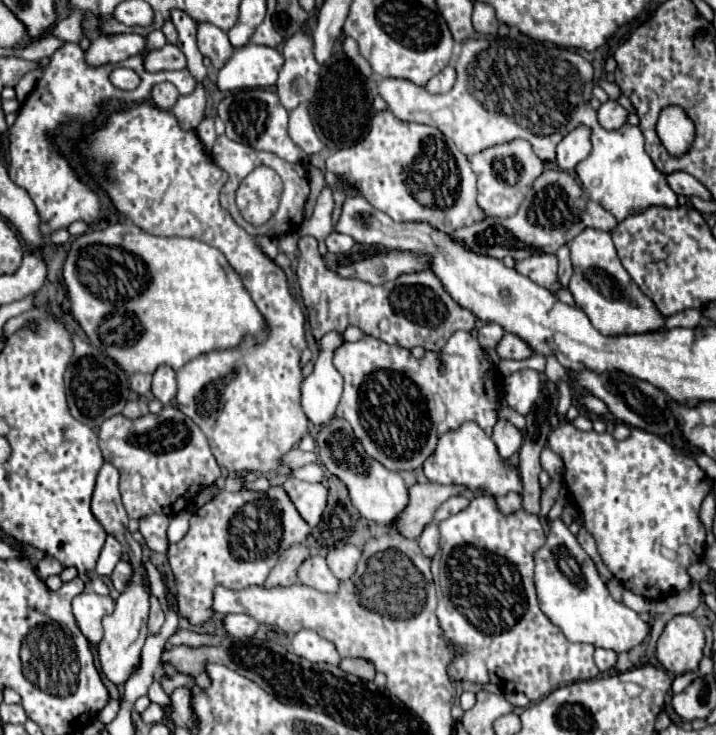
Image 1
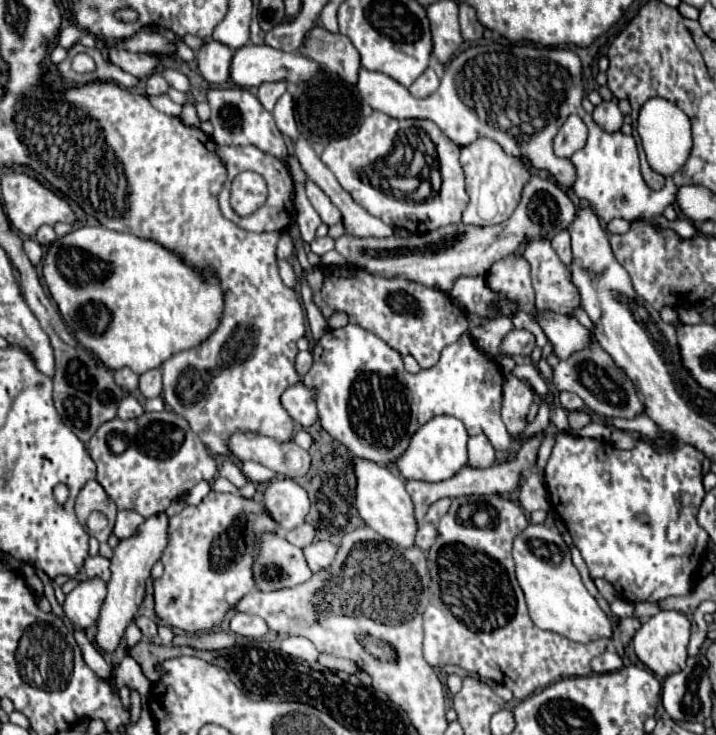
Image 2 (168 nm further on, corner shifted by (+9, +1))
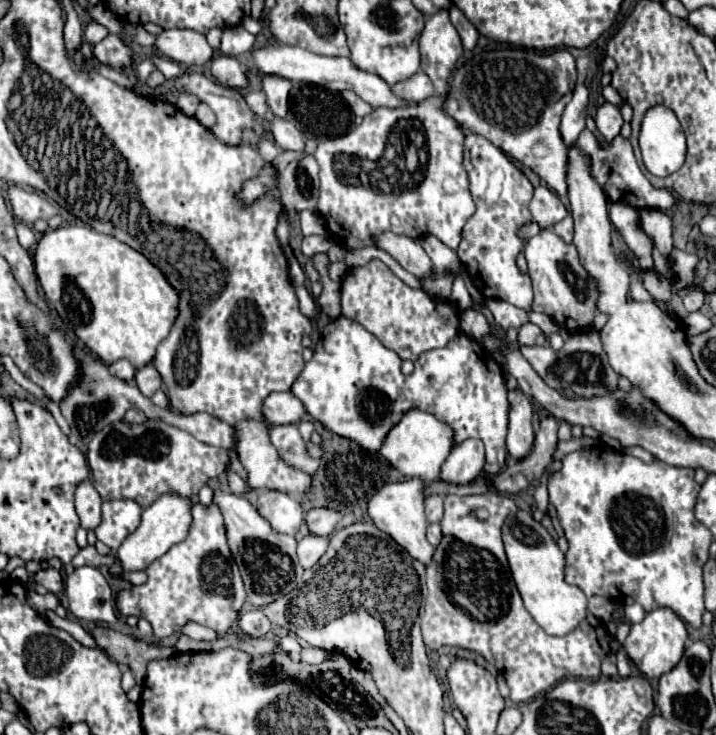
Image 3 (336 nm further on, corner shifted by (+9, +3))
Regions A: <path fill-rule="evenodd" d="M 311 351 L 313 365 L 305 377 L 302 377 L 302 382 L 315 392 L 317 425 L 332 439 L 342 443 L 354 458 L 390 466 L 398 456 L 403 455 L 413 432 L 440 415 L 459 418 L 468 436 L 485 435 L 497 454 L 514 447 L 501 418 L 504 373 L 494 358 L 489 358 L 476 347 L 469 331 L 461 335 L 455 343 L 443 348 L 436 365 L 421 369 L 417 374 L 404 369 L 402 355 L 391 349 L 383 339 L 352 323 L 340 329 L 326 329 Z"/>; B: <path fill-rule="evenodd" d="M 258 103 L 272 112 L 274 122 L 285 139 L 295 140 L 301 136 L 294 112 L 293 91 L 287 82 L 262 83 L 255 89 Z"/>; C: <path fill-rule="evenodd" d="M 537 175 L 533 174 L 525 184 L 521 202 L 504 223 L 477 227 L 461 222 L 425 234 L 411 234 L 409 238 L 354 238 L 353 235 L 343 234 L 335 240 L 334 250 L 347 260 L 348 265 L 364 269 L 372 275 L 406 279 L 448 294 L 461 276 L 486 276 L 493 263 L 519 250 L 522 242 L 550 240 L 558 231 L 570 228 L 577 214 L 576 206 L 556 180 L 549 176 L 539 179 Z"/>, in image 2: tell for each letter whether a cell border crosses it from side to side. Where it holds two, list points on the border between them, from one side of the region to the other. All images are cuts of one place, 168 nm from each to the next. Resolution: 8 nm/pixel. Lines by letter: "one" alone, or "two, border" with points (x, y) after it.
A: one
B: two, border (290, 90), (286, 91), (274, 103), (272, 112)
C: one

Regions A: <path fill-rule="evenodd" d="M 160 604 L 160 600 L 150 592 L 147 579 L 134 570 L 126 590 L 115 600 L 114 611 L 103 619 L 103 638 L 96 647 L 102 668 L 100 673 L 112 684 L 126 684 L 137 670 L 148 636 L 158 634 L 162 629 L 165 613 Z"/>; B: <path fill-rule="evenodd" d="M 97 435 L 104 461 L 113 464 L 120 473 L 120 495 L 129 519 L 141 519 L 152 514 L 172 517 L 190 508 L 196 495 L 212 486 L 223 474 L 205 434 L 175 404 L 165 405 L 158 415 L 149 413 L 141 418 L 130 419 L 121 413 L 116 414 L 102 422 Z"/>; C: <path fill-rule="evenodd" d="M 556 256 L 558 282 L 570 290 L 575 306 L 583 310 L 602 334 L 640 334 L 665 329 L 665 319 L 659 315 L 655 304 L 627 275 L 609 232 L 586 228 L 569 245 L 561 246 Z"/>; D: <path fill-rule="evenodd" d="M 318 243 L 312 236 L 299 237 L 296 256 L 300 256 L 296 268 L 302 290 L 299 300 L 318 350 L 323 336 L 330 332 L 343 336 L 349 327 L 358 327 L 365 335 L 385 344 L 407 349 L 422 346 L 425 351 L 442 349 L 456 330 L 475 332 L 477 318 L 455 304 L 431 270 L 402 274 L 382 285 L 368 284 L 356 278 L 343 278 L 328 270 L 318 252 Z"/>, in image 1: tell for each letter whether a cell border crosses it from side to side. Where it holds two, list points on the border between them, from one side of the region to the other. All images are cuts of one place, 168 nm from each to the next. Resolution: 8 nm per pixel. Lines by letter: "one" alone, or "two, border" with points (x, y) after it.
A: two, border (149, 590), (149, 608), (146, 623), (149, 634)
B: one
C: two, border (569, 245), (568, 255), (572, 273), (567, 287)
D: one

